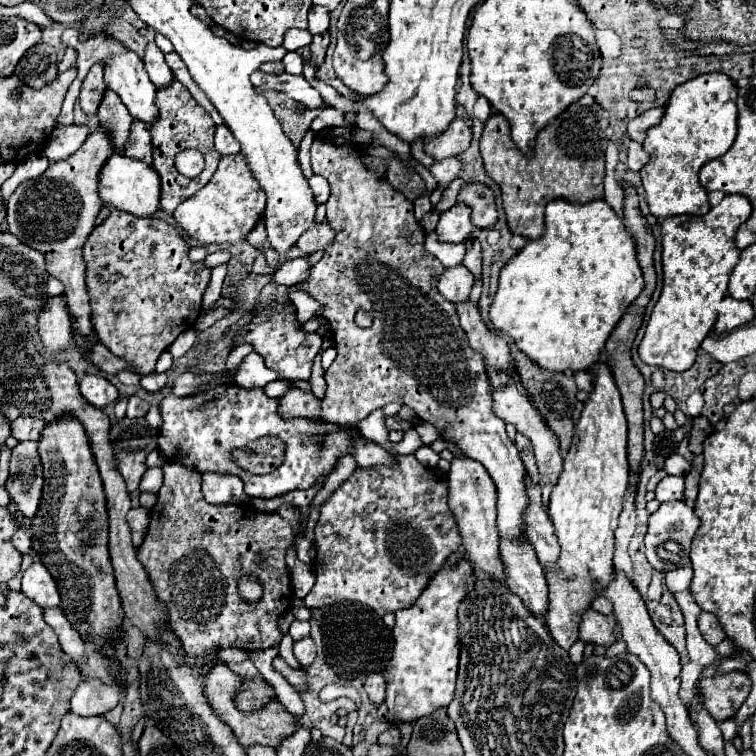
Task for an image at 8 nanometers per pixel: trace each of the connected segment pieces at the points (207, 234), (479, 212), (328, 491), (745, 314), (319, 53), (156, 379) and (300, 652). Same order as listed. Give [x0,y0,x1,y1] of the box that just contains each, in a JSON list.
[[174,153,264,247],[458,183,498,229],[308,455,356,511],[714,295,754,333],[310,33,330,69],[140,373,168,391],[294,637,316,667]]

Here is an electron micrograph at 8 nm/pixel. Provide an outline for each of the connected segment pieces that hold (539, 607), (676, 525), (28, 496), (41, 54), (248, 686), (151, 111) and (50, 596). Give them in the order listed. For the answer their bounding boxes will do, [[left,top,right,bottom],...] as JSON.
[[500,539,548,619],[644,501,700,571],[6,441,42,517],[14,43,56,89],[236,679,276,711],[57,27,158,127],[22,563,60,609]]

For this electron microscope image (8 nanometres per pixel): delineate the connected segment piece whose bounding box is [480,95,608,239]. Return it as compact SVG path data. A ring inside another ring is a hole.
M584 95L566 107L540 133L534 149L522 153L510 143L510 123L504 115L494 113L484 123L480 153L486 173L498 183L502 191L502 205L512 233L526 239L538 239L544 231L544 207L552 199L568 199L574 203L588 203L604 195L604 149L606 149L608 119L602 107Z

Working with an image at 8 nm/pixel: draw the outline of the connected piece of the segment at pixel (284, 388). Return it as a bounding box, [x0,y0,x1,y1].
[264,379,294,399]

